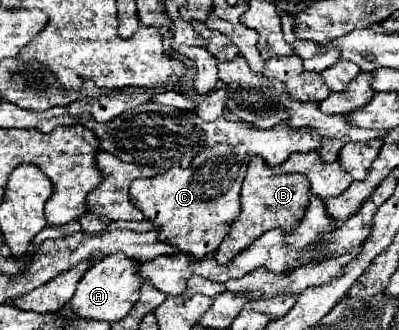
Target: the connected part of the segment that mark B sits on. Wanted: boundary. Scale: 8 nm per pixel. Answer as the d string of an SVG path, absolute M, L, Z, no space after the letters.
M251 157L247 175L243 179L241 187L241 213L239 217L229 225L229 233L219 245L219 249L213 253L215 261L219 265L231 263L241 251L245 251L255 239L259 239L269 229L283 229L291 231L295 229L301 219L305 217L305 209L309 205L309 185L307 179L303 179L297 173L273 173L271 167L265 165L261 157Z

